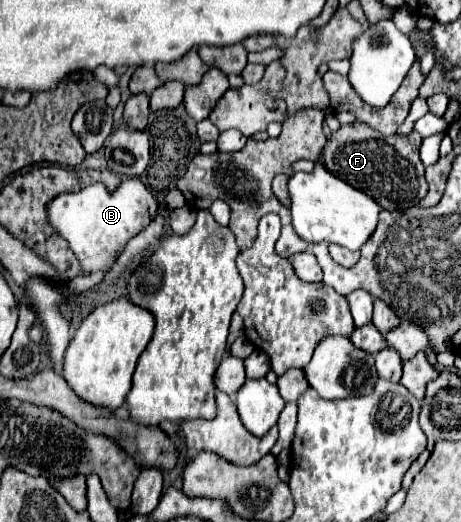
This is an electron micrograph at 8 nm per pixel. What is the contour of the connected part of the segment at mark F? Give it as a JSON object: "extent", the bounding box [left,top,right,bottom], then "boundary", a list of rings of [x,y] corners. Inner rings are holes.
{"extent":[322,122,428,210],"boundary":[[[352,122],[332,134],[330,142],[324,146],[322,158],[332,174],[372,196],[384,210],[406,210],[410,206],[416,206],[428,192],[418,148],[420,136],[416,132],[410,132],[408,136],[394,134],[386,138],[368,124]]]}

